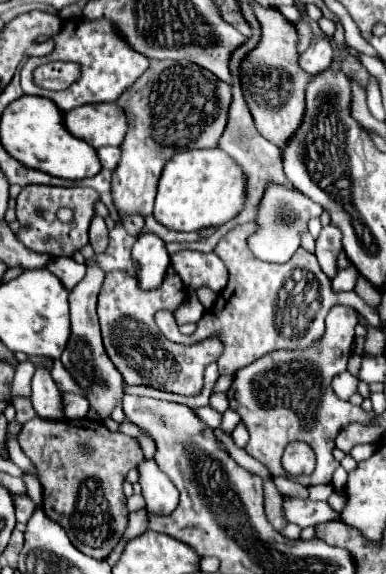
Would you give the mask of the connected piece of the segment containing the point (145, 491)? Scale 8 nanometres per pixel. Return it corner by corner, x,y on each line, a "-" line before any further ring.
144,459
138,463
138,483
142,487
142,495
146,499
146,509
158,511
160,515
166,515
174,511
178,505
178,489
170,479
160,471
154,459

